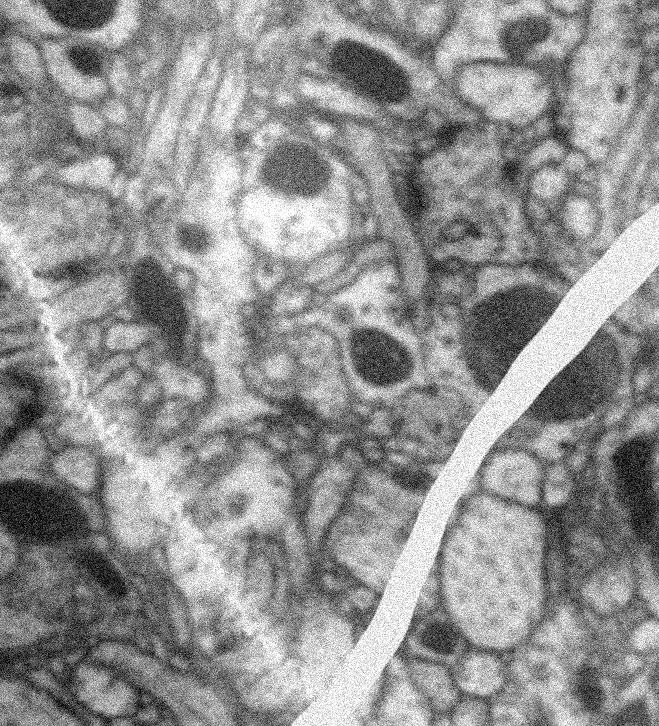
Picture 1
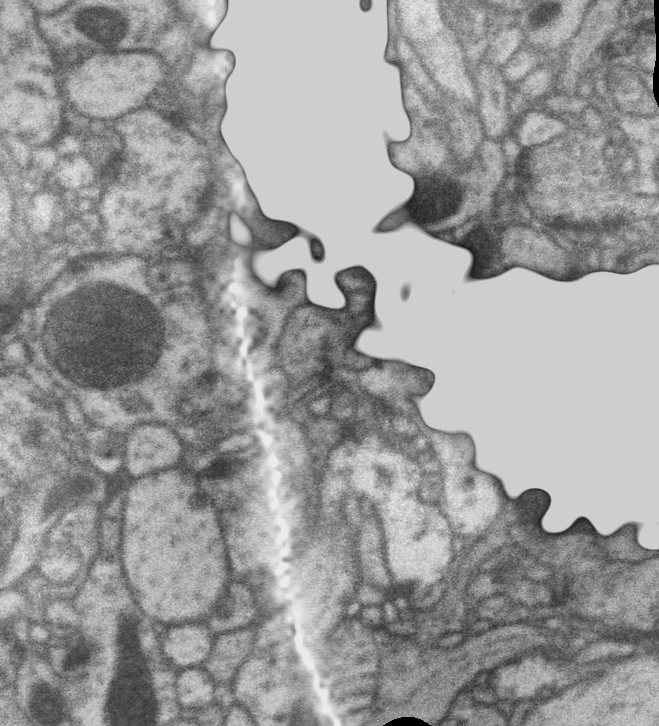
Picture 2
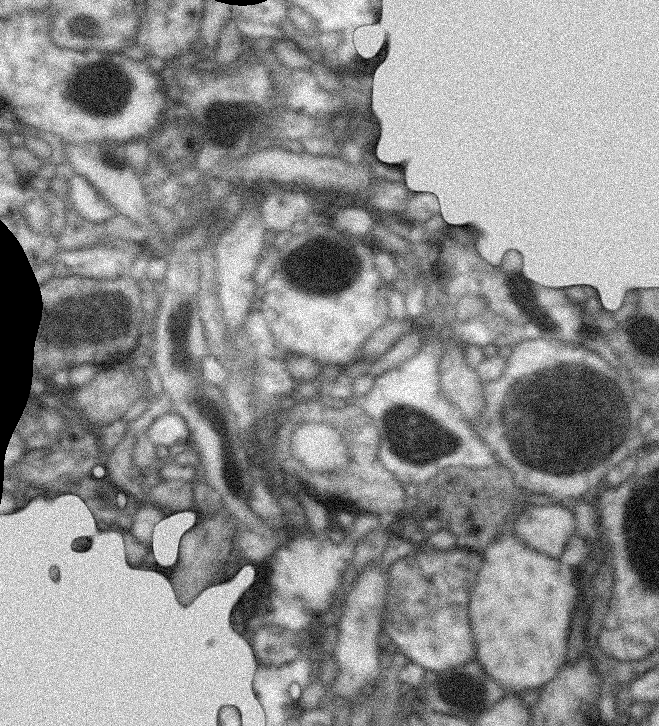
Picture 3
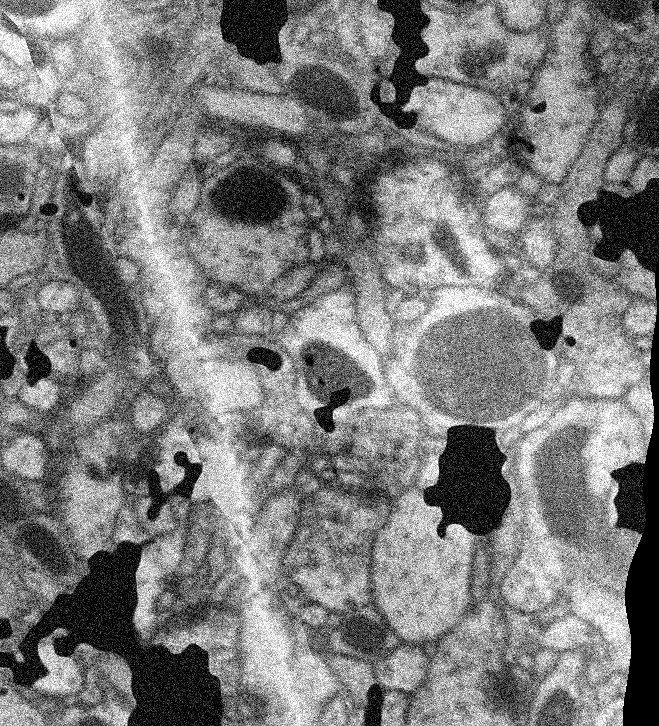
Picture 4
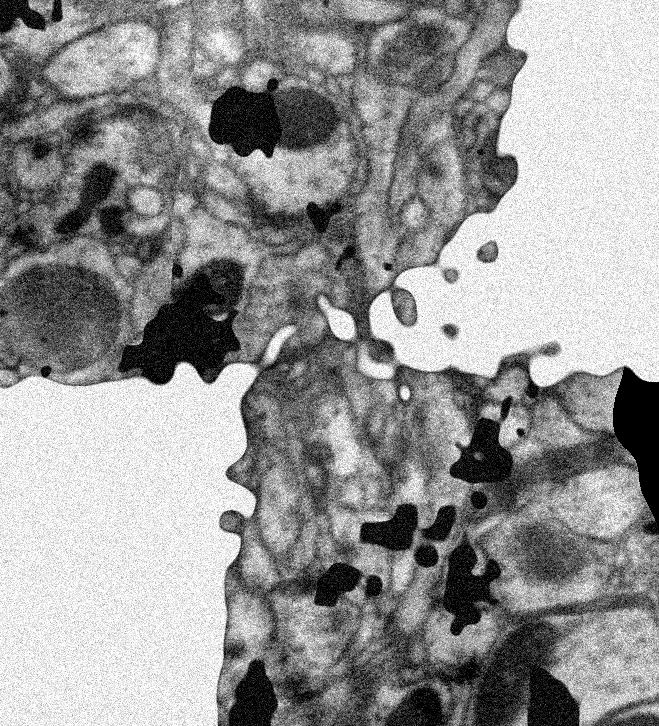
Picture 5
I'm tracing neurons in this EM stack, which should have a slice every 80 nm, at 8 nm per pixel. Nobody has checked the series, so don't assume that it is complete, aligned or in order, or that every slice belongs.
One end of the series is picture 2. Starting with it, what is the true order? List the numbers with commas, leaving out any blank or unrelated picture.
2, 1, 4, 3, 5

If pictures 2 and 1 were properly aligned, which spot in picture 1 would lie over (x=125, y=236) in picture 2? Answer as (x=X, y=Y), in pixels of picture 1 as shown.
(x=499, y=243)

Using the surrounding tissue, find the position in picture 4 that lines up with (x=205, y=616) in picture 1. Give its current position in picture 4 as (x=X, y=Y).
(x=146, y=597)

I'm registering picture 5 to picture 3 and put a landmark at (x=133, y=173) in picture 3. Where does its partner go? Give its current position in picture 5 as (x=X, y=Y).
(x=479, y=12)

